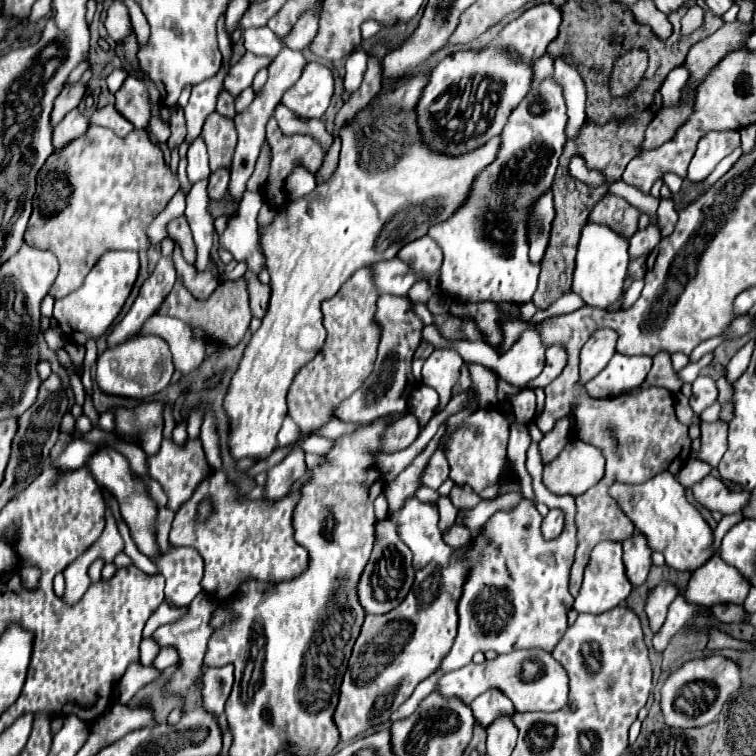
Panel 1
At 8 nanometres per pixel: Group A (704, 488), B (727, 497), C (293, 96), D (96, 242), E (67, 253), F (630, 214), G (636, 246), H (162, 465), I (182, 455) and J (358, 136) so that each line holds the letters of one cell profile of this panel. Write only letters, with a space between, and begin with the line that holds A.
A B
C
D E
F
G
H I
J

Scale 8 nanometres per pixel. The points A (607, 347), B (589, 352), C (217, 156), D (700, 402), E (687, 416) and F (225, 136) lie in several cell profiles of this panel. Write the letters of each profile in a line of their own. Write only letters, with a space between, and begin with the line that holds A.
A B
C F
D
E

